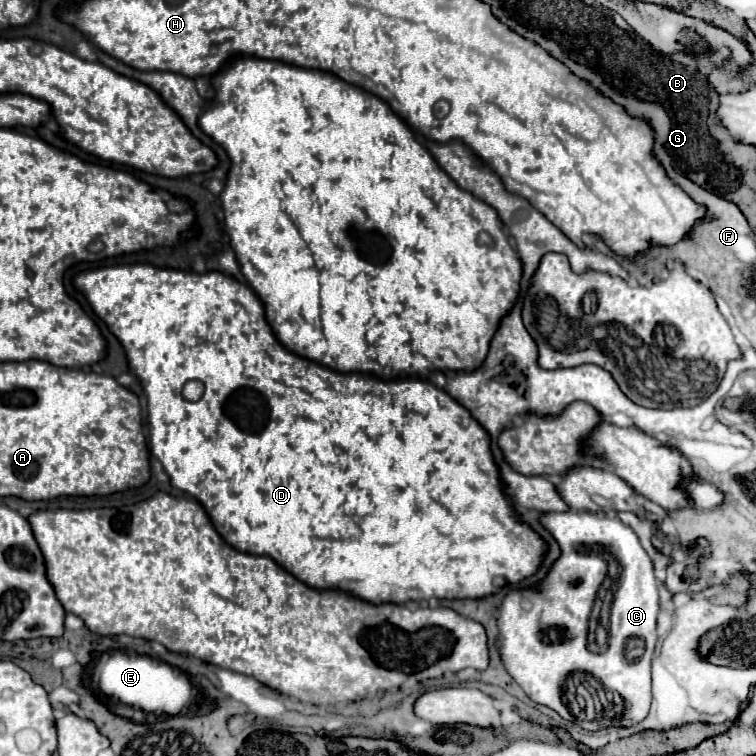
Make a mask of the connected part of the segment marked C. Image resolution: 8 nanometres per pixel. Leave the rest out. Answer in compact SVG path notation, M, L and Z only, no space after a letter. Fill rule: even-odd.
M573 510L545 512L545 514L541 514L539 522L545 526L545 530L559 544L561 556L547 570L543 580L529 586L527 590L525 588L513 588L503 598L503 602L499 606L499 618L497 618L497 628L499 628L497 652L499 652L499 658L505 666L505 670L511 674L511 678L523 688L523 692L533 702L551 708L565 720L574 719L579 726L587 731L598 731L600 725L596 721L573 718L569 707L565 706L563 700L561 700L561 684L565 682L567 674L577 672L577 670L593 674L605 686L605 690L619 692L619 696L625 702L625 714L621 718L621 724L625 724L625 726L637 724L647 716L649 704L651 704L651 654L653 654L655 642L657 642L657 614L659 614L659 594L657 594L657 586L655 586L653 562L647 556L647 552L643 550L643 546L639 544L637 534L627 524L623 524L617 518L617 514L607 516L607 514L597 514L597 512L573 512ZM585 546L591 548L591 554L583 552ZM609 556L613 556L619 562L621 576L619 576L619 586L617 586L617 592L615 592L613 604L611 604L609 648L605 648L601 652L593 652L593 650L589 650L589 640L587 640L587 636L589 636L589 616L591 616L591 610L593 610L593 600L597 596L597 590L599 590L601 582L605 580L605 576L609 572ZM549 628L563 628L565 632L559 640L545 642L543 632L549 630ZM631 638L639 638L639 640L645 642L645 652L639 658L637 656L629 658L627 652L625 652L627 642Z

